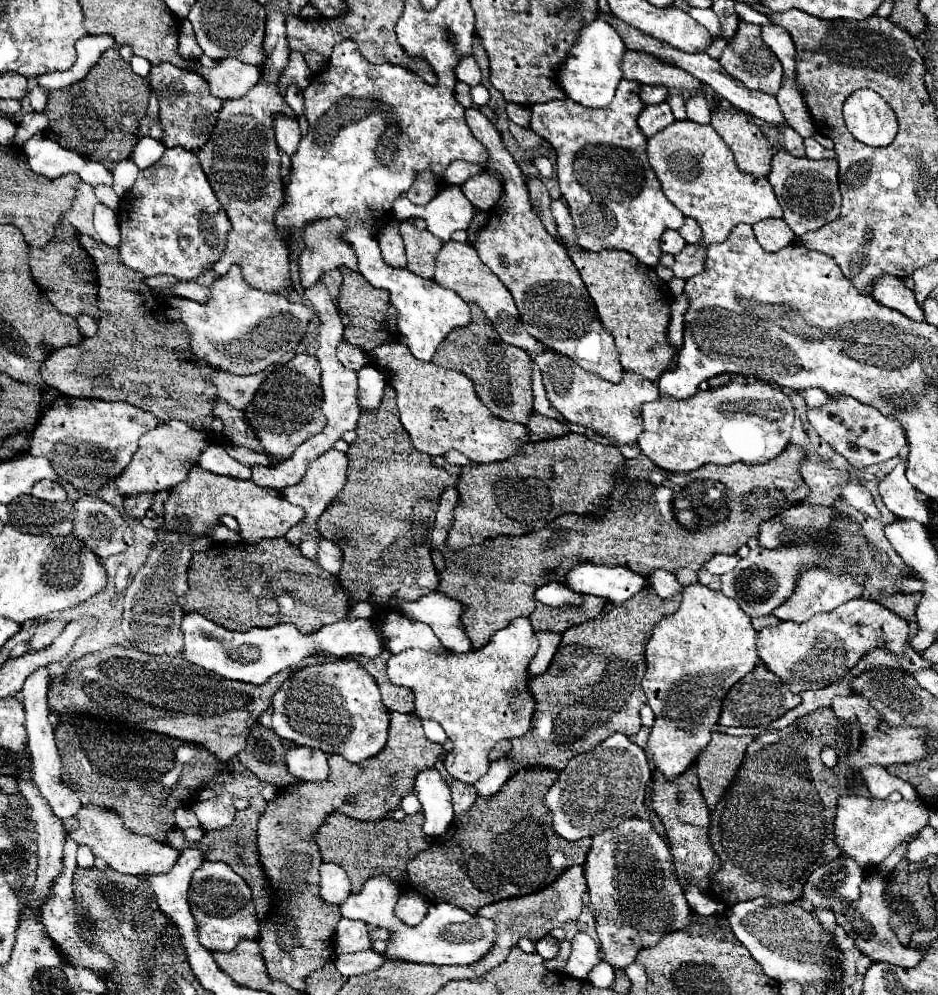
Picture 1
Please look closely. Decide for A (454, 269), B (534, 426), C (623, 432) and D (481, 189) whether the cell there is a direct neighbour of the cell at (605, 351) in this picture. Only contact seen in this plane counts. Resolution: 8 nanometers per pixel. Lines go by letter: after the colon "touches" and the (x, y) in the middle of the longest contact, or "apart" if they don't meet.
A: touches (510, 294)
B: apart
C: touches (583, 368)
D: touches (502, 187)

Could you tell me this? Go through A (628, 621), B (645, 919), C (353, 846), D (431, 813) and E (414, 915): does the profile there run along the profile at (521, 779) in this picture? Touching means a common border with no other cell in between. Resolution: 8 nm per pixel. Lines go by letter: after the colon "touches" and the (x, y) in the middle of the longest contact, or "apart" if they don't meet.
A: touches (541, 767)
B: touches (588, 852)
C: touches (413, 858)
D: touches (448, 828)
E: touches (421, 894)

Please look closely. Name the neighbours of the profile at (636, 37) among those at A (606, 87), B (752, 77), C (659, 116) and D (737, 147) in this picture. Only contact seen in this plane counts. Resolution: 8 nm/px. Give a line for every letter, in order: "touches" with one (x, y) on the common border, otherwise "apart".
A: touches (616, 31)
B: touches (741, 82)
C: apart
D: touches (739, 109)

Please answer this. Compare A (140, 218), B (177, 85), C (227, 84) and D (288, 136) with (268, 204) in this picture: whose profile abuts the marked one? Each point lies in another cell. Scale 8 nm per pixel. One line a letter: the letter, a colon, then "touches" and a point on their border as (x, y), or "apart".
A: touches (218, 202)
B: touches (212, 129)
C: touches (248, 89)
D: touches (273, 126)

